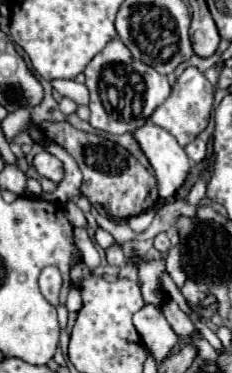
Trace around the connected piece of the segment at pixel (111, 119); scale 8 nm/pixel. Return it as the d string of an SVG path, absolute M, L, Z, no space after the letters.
M113 39L107 47L93 57L85 69L85 85L91 93L89 103L89 125L107 131L107 133L131 133L147 123L151 113L169 97L171 87L165 75L159 75L153 67L147 67L141 61L131 57L131 51L119 41Z

